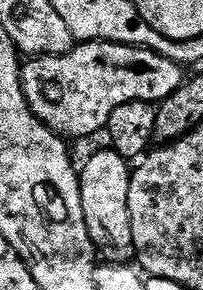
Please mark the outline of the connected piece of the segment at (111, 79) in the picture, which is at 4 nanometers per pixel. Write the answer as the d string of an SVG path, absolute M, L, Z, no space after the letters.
M86 41L78 43L69 53L33 57L23 62L20 70L24 94L35 111L37 119L47 129L53 129L59 137L92 137L96 132L107 130L110 115L114 115L122 103L135 101L164 101L186 80L185 66L158 55L152 49L143 49L137 45L119 45L113 41Z

